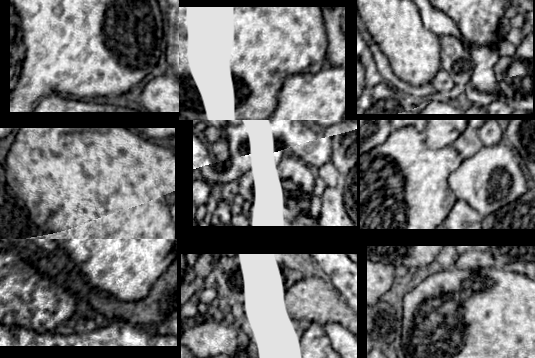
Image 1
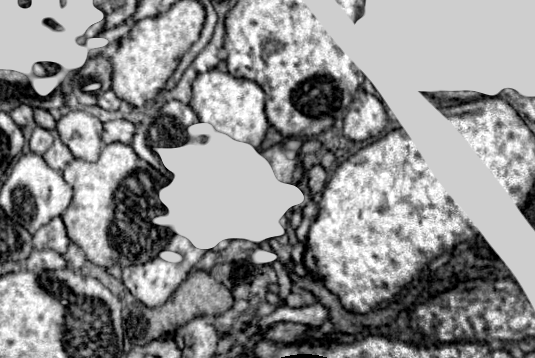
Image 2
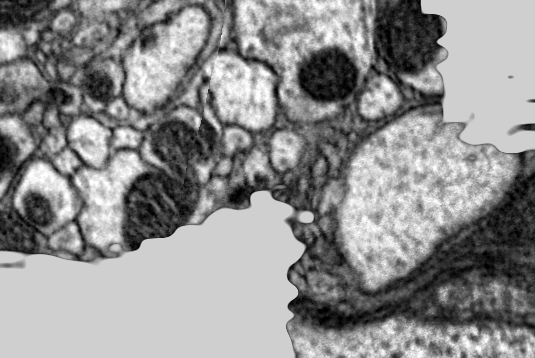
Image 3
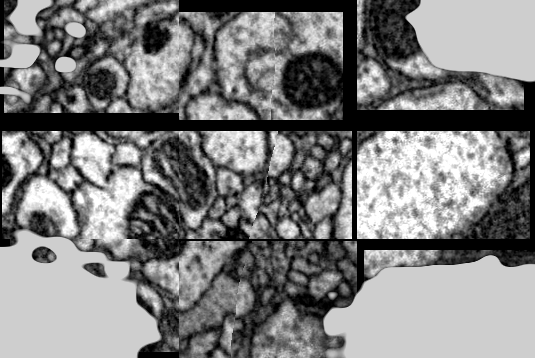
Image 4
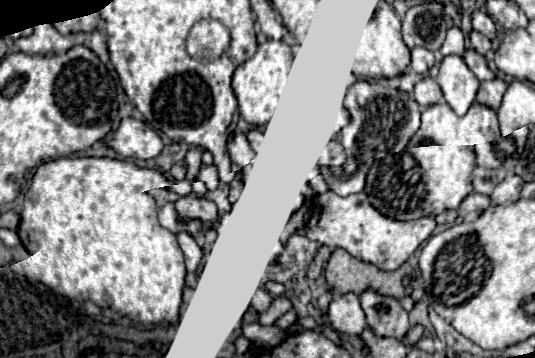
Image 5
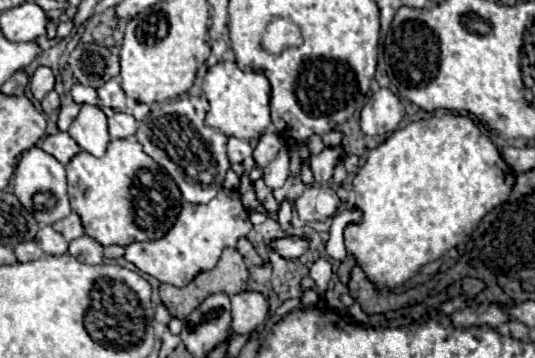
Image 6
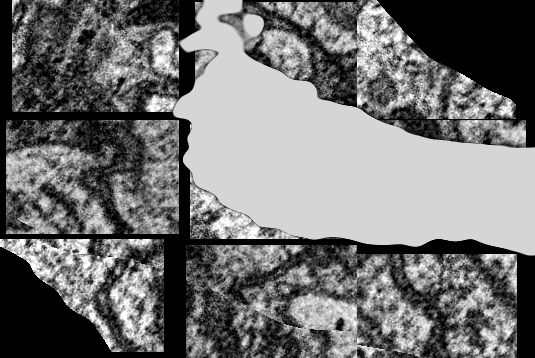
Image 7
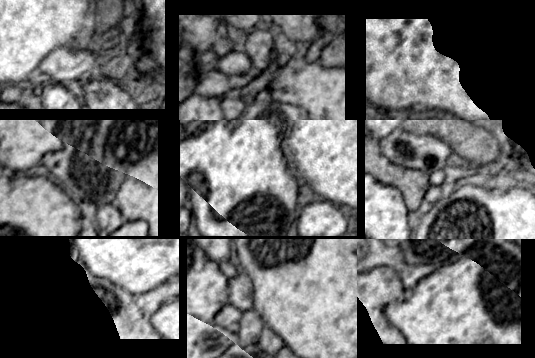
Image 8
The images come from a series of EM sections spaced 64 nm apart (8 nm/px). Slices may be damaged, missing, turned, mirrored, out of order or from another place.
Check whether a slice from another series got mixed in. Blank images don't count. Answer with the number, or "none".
7

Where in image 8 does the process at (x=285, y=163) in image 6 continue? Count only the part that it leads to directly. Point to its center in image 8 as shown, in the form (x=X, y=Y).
(x=236, y=62)

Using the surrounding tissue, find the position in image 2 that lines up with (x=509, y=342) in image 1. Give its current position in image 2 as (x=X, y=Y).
(x=18, y=345)

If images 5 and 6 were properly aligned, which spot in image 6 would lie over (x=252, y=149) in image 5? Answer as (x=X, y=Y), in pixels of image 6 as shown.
(x=270, y=162)

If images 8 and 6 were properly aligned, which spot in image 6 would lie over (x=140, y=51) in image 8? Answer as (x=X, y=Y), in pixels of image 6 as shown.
(x=323, y=300)

